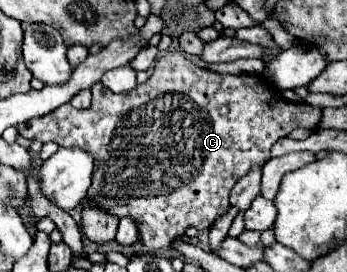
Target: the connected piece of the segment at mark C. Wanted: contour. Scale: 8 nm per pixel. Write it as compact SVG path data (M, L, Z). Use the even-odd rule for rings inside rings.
M166 52L160 60L156 60L156 66L154 66L154 74L150 76L148 82L144 84L138 84L134 90L126 92L126 94L114 94L112 90L108 90L104 84L94 84L92 86L92 106L88 110L76 110L72 108L70 104L64 104L60 106L58 110L46 114L46 116L40 116L40 118L32 118L28 122L22 122L16 126L18 134L28 138L28 140L40 140L42 144L46 142L56 142L58 146L64 146L64 148L74 148L78 146L80 150L88 152L94 156L94 176L92 176L92 184L88 188L88 194L86 194L86 200L90 206L98 206L100 210L116 216L116 218L132 218L136 228L138 228L138 236L140 236L140 242L146 246L148 252L154 252L154 250L160 250L160 248L168 248L172 238L178 238L182 236L190 226L198 228L198 230L204 230L204 228L210 228L214 224L214 220L222 214L228 212L230 208L230 202L228 202L228 194L230 190L234 188L234 184L246 176L250 172L252 166L260 166L264 162L270 160L270 148L280 140L280 138L286 138L294 128L308 128L308 130L316 130L316 126L320 124L320 118L322 118L322 108L316 108L316 106L310 106L310 104L294 104L294 102L284 102L280 100L280 106L274 106L278 102L276 98L276 92L274 92L274 86L268 84L262 76L250 76L250 74L240 74L240 76L226 76L226 74L214 74L214 72L208 72L204 68L198 68L194 66L188 58L182 56L182 52ZM140 224L146 228L146 232L140 232Z

